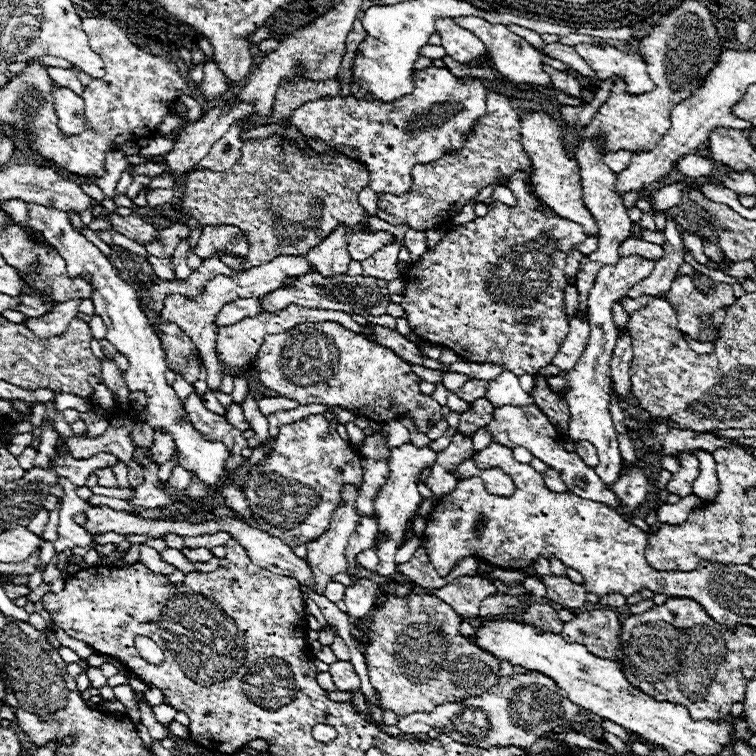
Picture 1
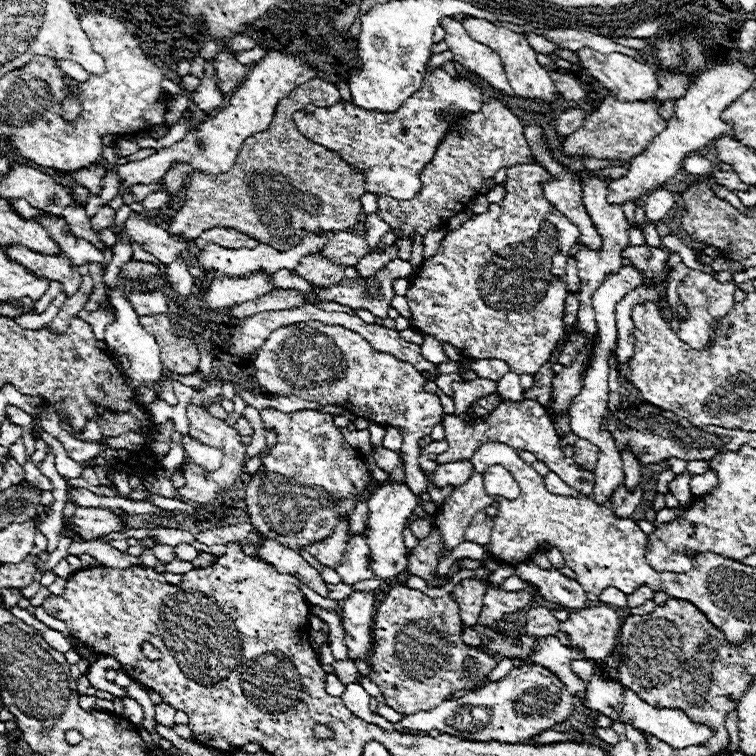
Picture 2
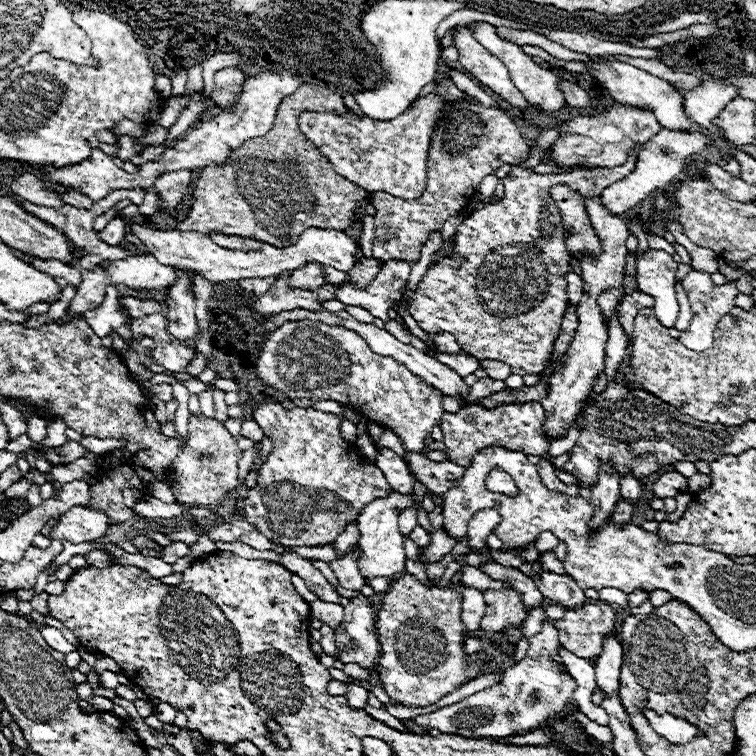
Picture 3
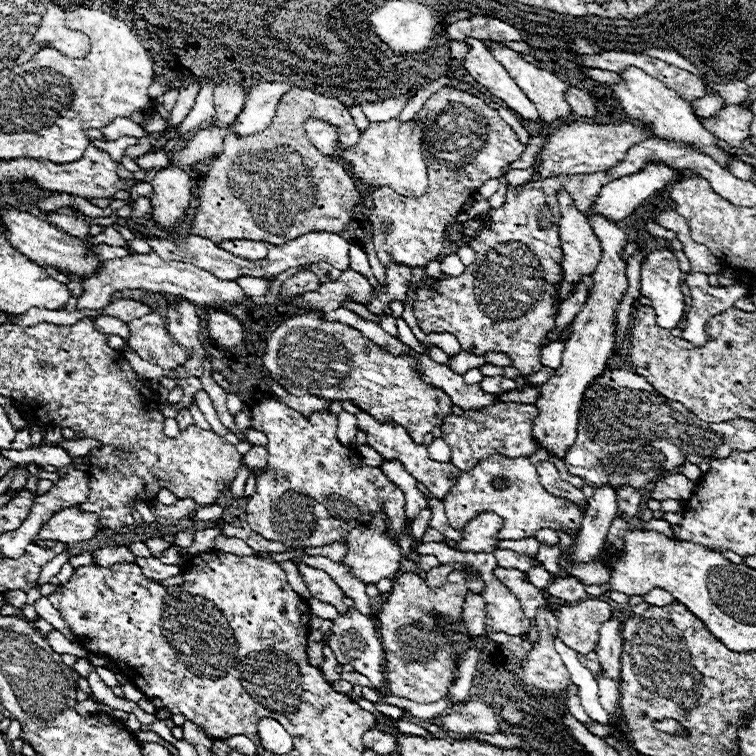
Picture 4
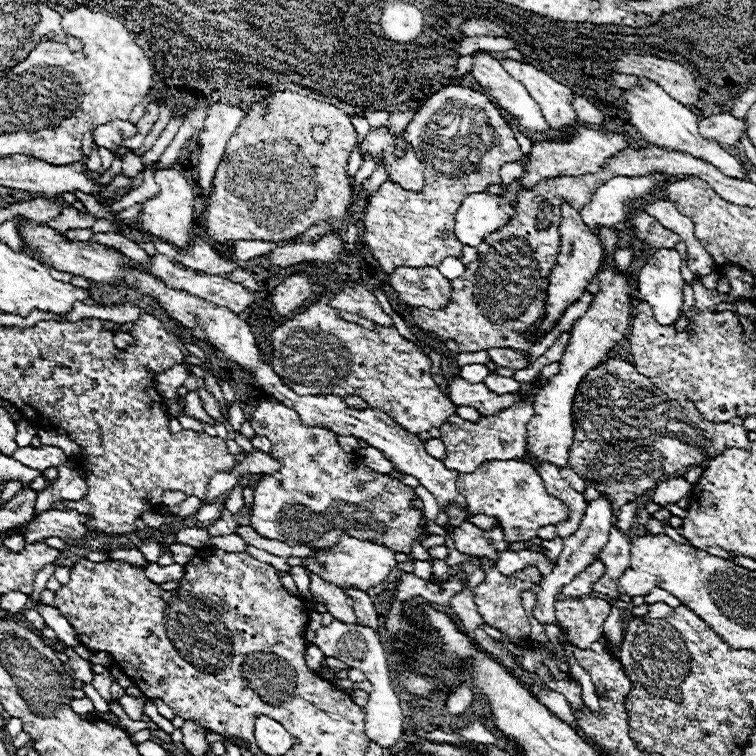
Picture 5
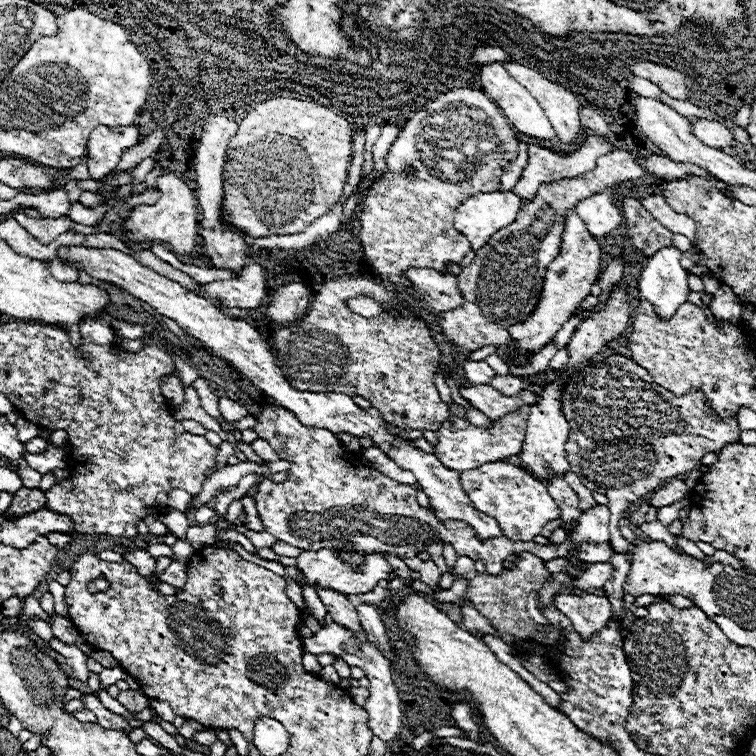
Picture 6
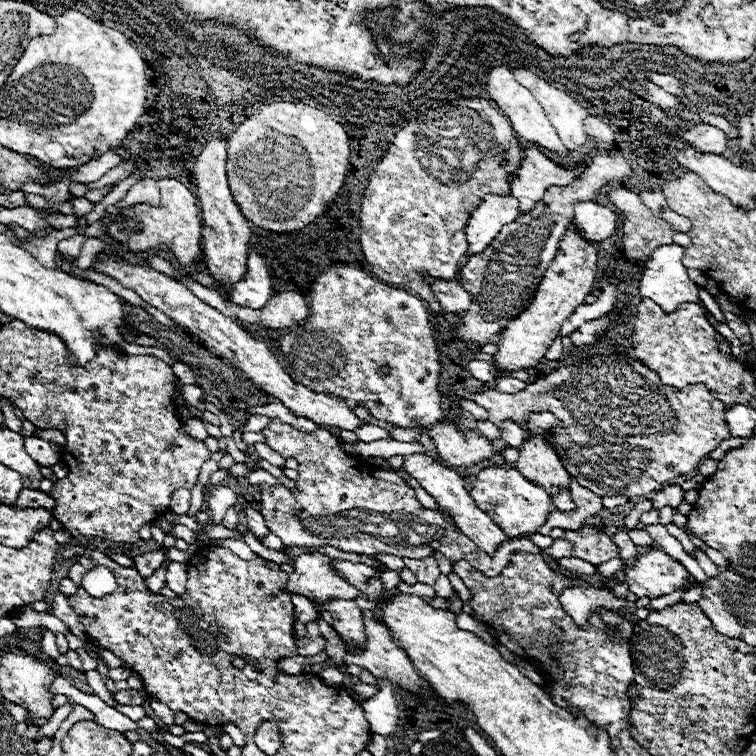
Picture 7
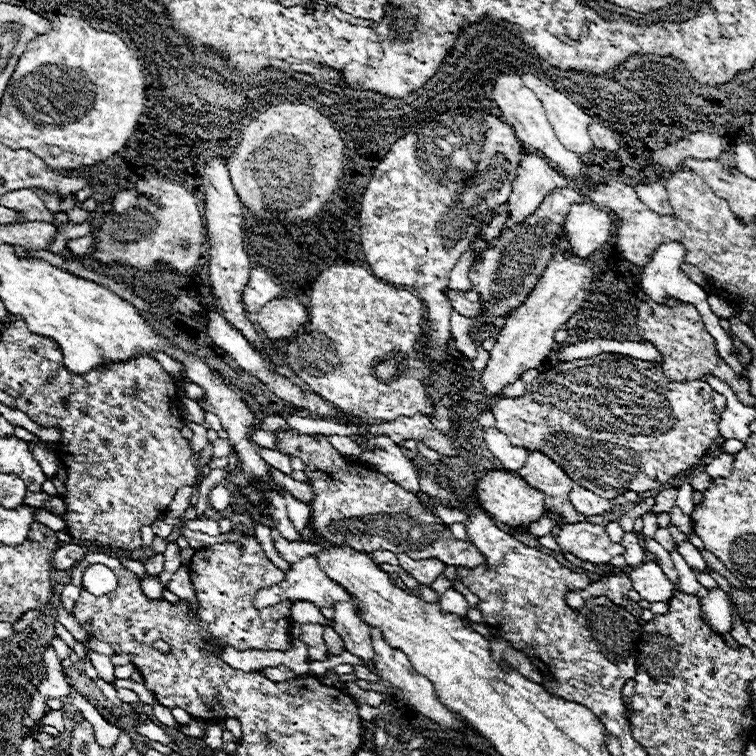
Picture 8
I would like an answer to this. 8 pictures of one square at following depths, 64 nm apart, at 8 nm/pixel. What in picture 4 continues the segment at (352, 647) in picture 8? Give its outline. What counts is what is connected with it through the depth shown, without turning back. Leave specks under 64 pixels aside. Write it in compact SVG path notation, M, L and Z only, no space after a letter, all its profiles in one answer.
M296 562L296 568L300 570L300 574L302 574L302 578L304 578L306 586L308 586L308 590L312 592L314 598L318 598L318 600L322 600L326 604L336 606L336 610L340 614L344 614L348 610L348 606L342 602L344 594L340 590L340 586L324 570L312 568L312 566L304 564L304 562Z

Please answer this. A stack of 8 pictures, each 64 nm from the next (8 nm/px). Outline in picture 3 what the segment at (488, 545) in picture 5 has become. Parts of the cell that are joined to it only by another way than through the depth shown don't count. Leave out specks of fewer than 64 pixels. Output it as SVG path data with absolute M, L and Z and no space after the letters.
M498 503L493 508L480 510L468 524L468 544L476 546L476 548L484 548L486 546L486 536L496 528L496 524L501 522L502 518L497 511Z

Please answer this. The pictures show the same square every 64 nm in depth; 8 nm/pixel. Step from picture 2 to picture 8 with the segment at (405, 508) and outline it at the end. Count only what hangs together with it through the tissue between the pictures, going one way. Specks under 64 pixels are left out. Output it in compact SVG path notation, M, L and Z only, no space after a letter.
M306 556L300 562L292 564L286 572L284 582L278 586L260 590L256 594L256 606L274 606L282 600L306 600L316 604L318 608L330 608L334 602L350 602L352 594L344 590L340 584L330 580L322 568L318 566L316 556Z

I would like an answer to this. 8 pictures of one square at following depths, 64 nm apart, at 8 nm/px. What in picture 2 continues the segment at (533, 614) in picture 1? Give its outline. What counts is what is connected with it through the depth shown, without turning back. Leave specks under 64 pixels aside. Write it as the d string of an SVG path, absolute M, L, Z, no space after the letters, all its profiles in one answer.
M532 606L524 616L526 616L526 634L534 634L534 636L558 634L560 622L554 618L554 614L548 608Z

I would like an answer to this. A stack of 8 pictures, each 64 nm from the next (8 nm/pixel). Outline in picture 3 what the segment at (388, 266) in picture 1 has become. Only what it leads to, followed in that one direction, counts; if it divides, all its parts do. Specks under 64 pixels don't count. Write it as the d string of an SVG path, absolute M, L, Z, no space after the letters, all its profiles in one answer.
M362 258L362 262L356 264L356 266L348 272L350 278L348 278L344 284L354 282L356 286L364 288L364 286L368 286L368 284L376 278L376 274L380 272L382 266L384 266L384 262L382 262L380 258Z

